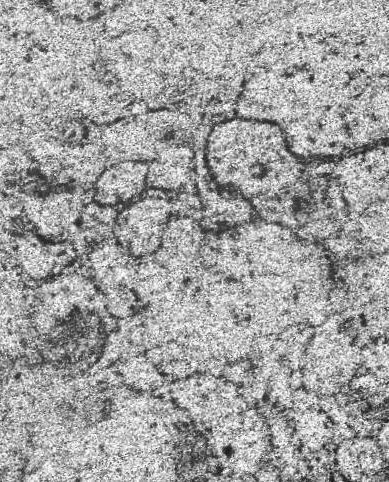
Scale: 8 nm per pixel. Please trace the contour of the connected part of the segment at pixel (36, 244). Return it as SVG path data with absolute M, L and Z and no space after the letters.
M31 235L23 239L17 247L19 271L25 273L31 281L41 281L47 277L59 275L77 259L75 251L67 243L53 243Z

